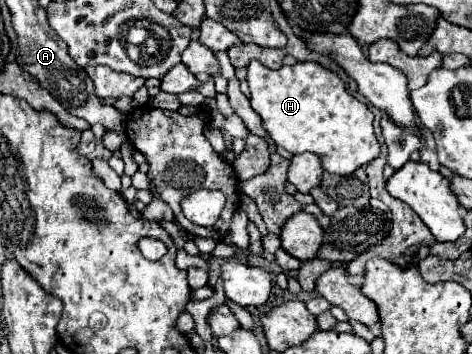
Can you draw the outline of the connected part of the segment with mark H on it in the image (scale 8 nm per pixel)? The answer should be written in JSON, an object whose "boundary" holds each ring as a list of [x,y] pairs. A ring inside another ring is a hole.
{"boundary":[[[250,61],[248,85],[252,109],[260,115],[268,137],[278,147],[294,155],[310,151],[320,157],[324,171],[336,175],[350,175],[378,157],[380,145],[372,127],[372,111],[352,97],[342,79],[326,67],[296,63],[270,71],[260,61]]]}

